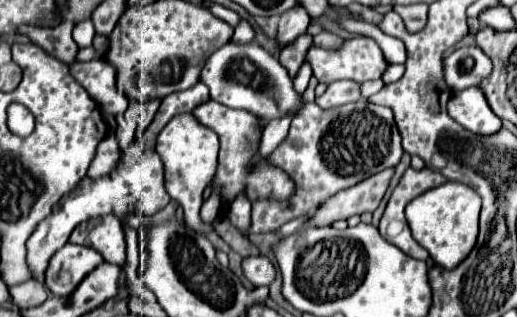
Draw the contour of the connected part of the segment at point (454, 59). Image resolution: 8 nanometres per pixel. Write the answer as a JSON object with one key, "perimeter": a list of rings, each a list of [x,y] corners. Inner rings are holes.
{"perimeter":[[[479,47],[455,49],[443,59],[443,77],[455,91],[475,87],[491,73],[491,59]]]}

